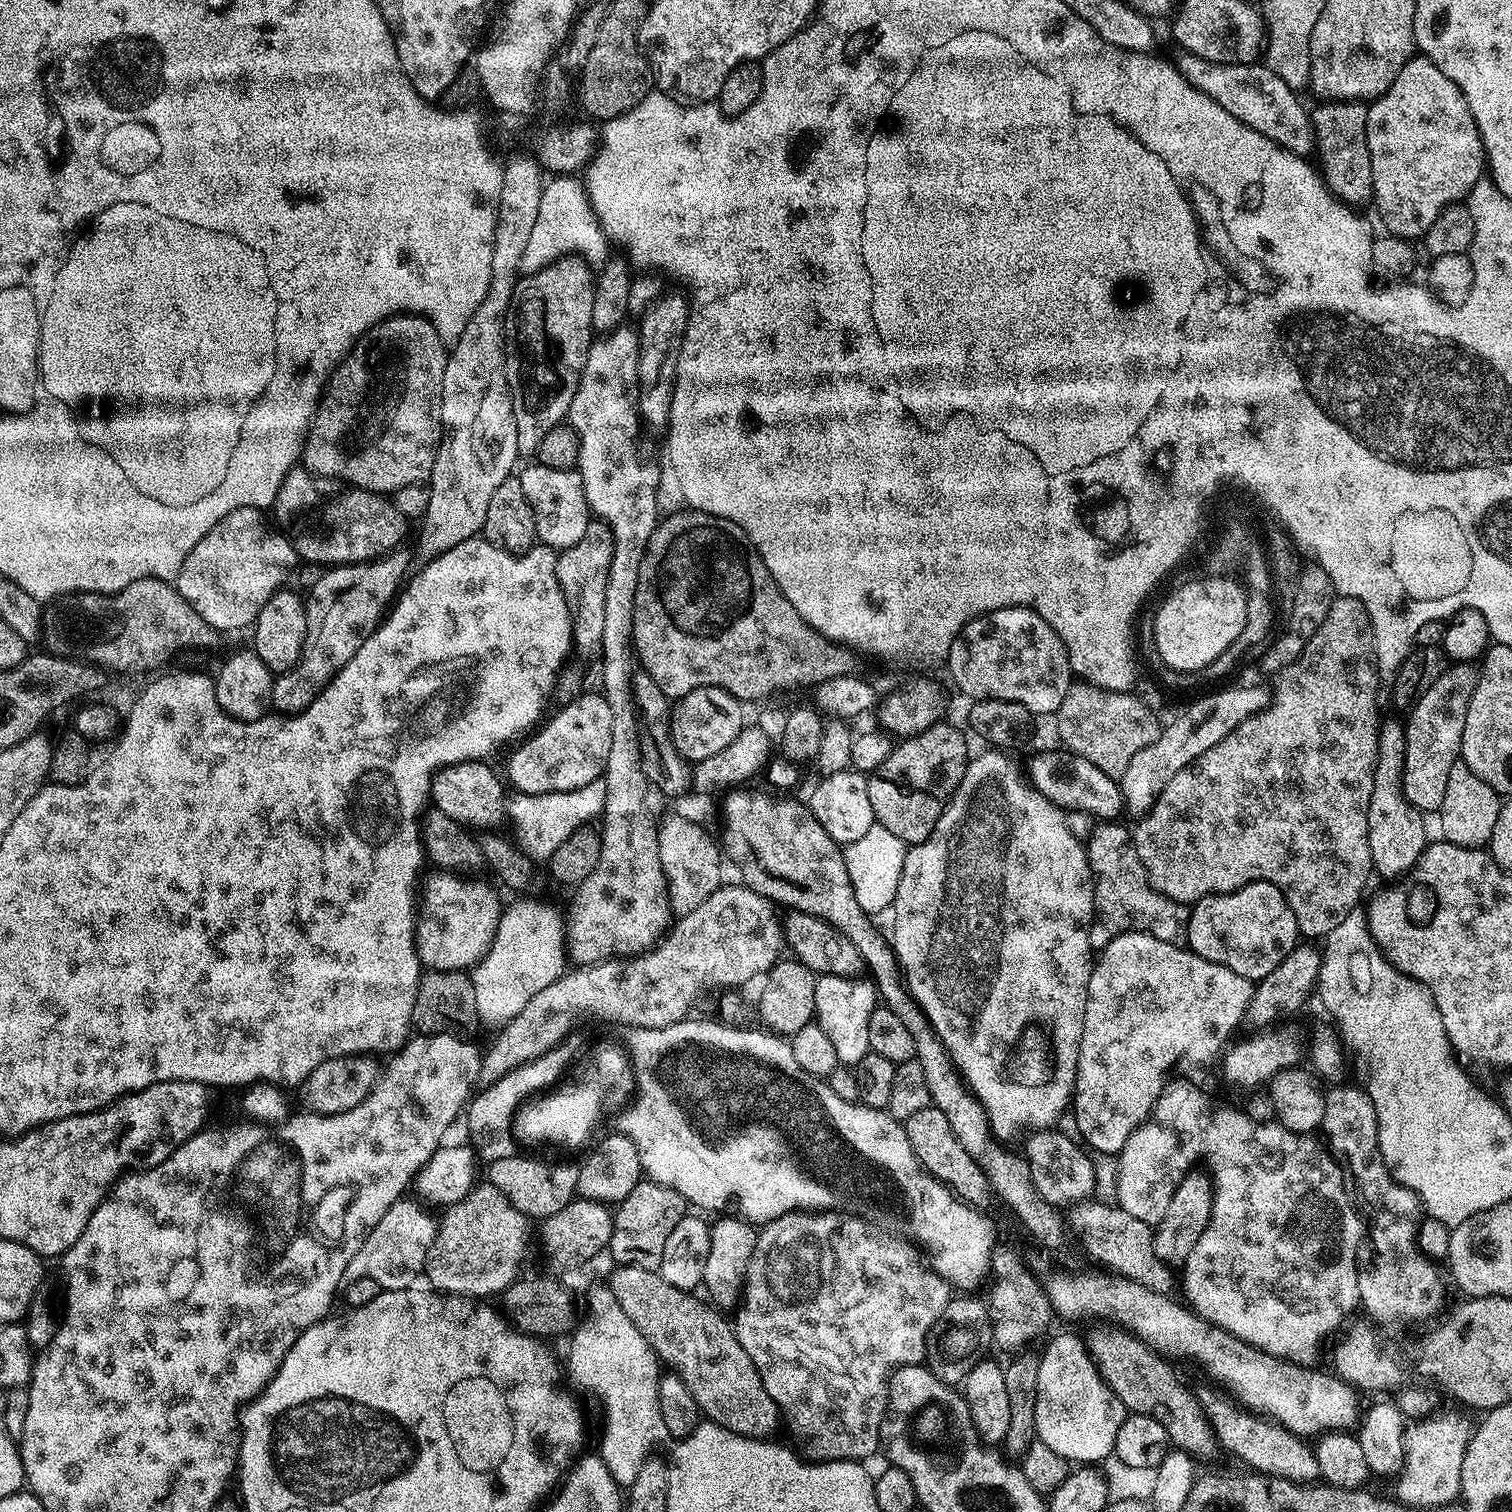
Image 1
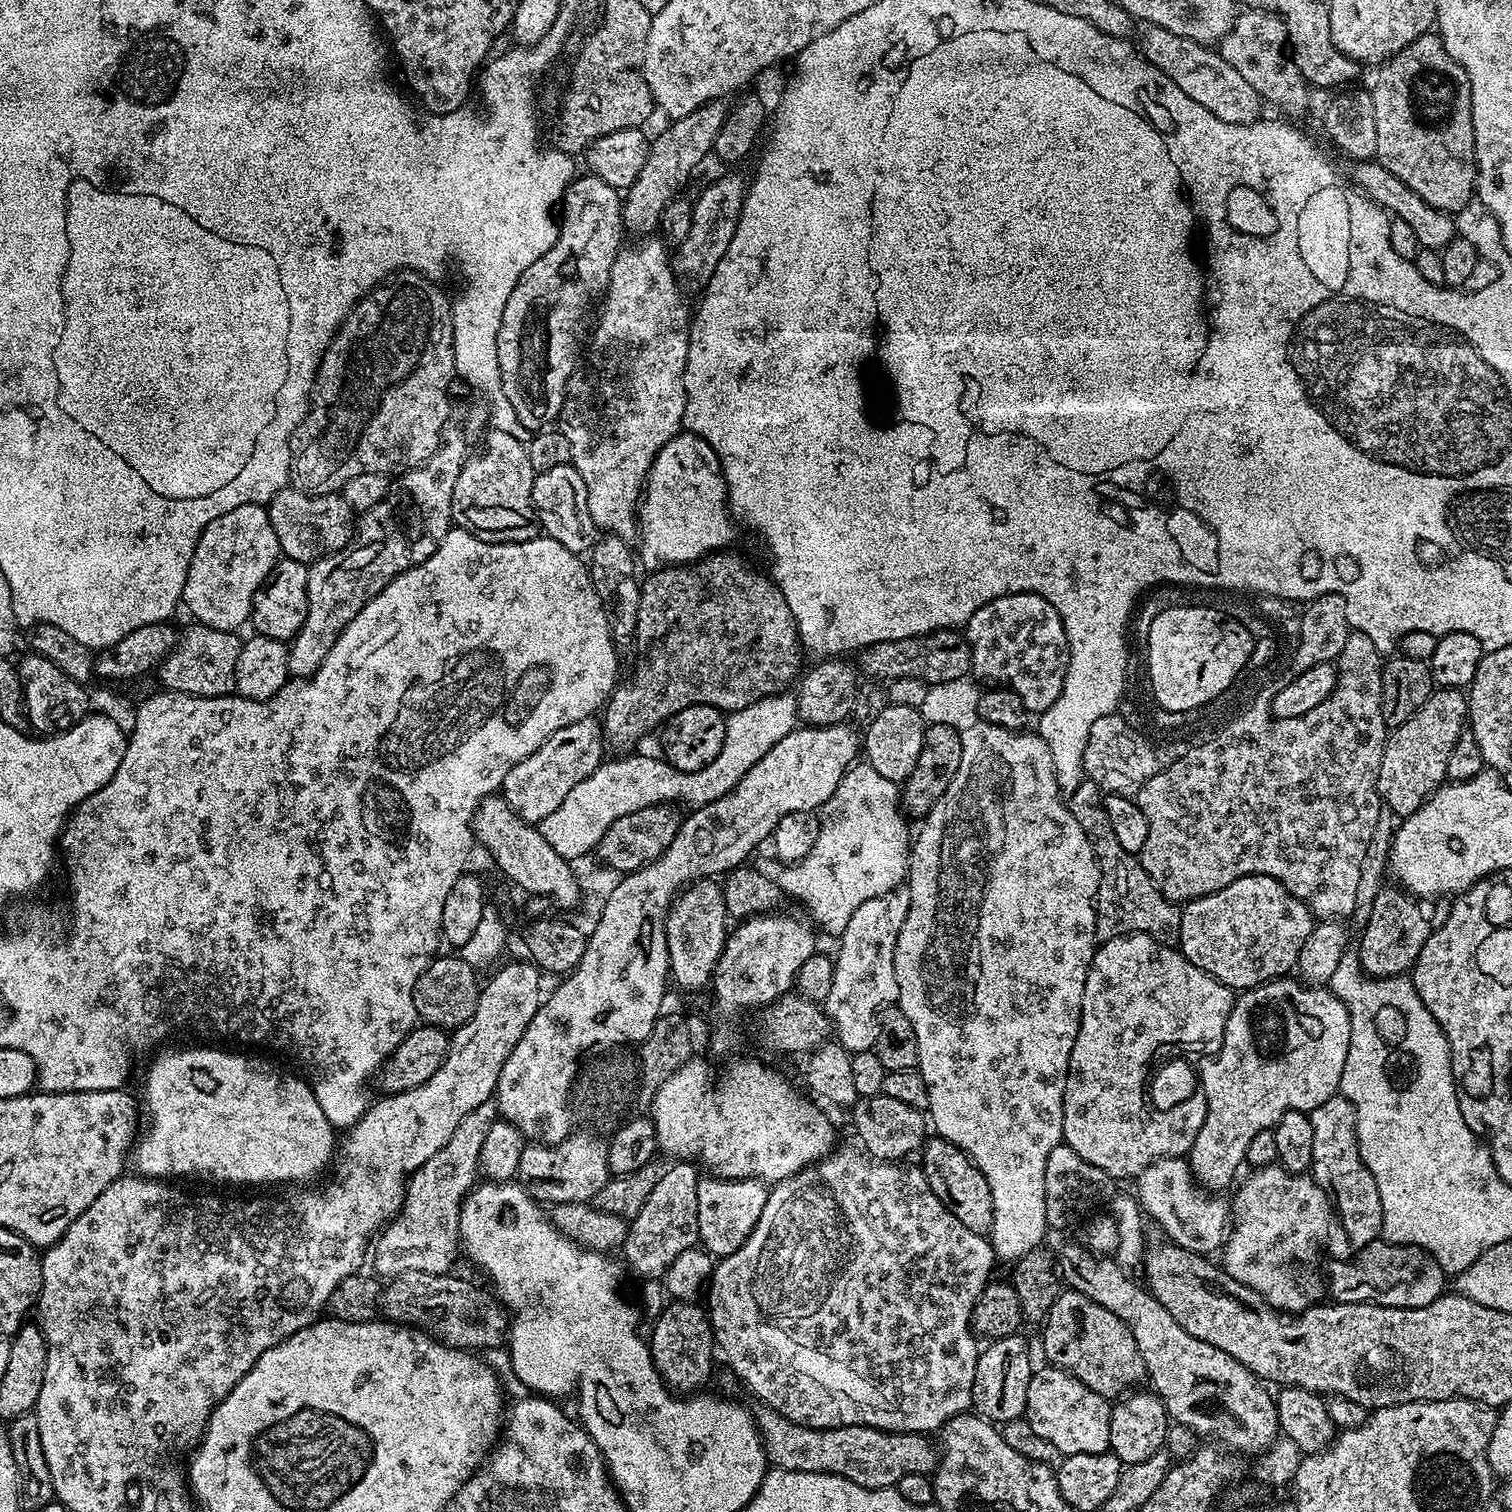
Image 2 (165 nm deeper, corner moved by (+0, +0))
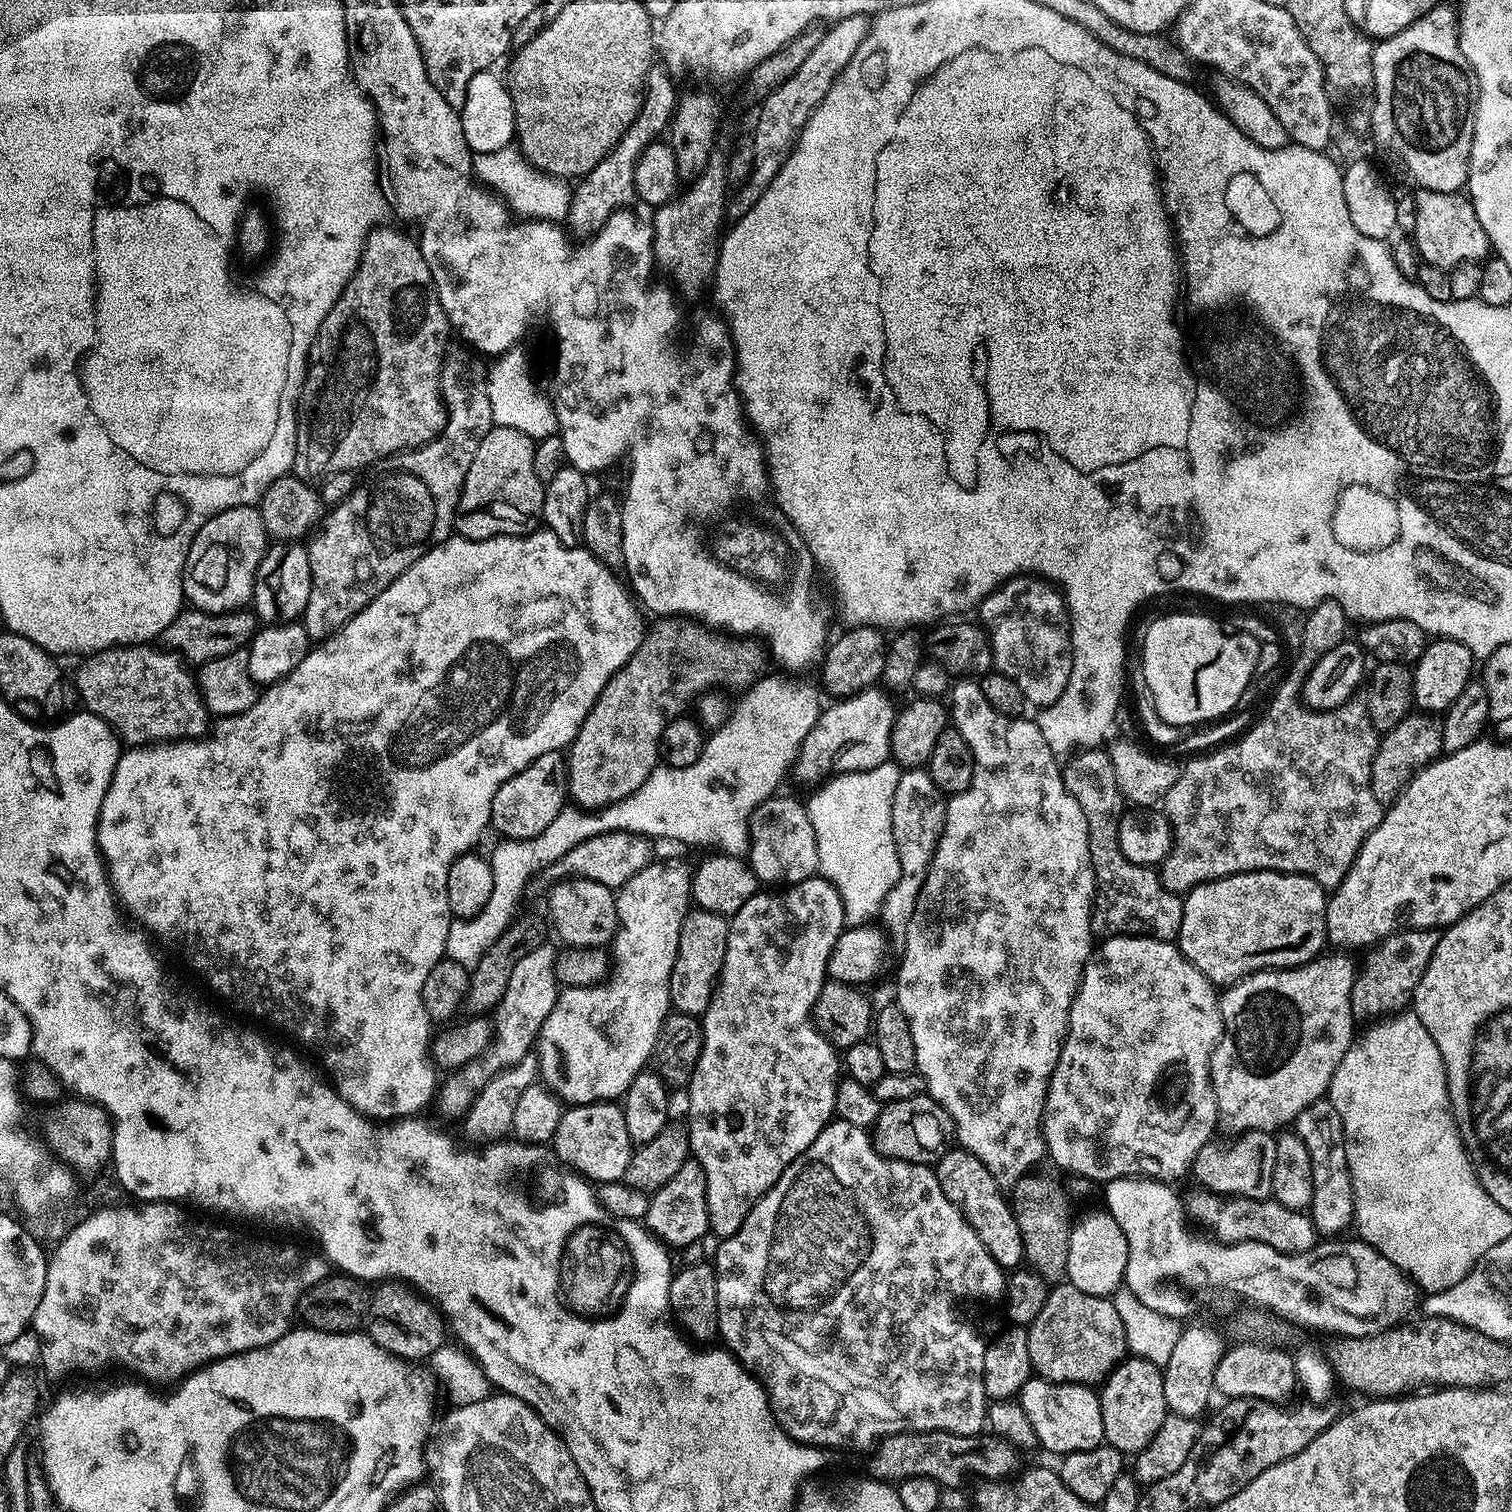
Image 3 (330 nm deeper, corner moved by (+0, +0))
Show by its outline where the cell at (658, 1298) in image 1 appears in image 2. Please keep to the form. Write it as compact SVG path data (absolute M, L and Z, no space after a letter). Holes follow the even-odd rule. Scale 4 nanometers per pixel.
M757 1407L754 1415L756 1428L760 1432L760 1441L764 1444L764 1452L768 1455L771 1467L781 1468L784 1472L817 1472L818 1474L834 1474L846 1478L863 1488L895 1488L906 1474L929 1475L936 1471L938 1448L932 1444L927 1435L918 1432L884 1432L880 1428L871 1428L855 1424L845 1428L807 1428L801 1424L790 1422L782 1414L772 1408Z

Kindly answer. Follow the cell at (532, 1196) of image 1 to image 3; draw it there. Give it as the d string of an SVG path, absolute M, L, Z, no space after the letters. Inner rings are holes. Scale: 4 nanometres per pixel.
M607 1100L565 1107L554 1137L554 1151L569 1169L579 1172L597 1185L623 1180L634 1151L623 1107Z

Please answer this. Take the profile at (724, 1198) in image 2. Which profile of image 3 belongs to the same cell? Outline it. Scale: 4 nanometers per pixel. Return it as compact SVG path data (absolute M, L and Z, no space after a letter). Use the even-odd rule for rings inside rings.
M819 874L780 891L784 892L757 891L756 895L749 898L742 906L742 910L738 910L735 916L728 920L724 969L720 975L718 991L712 997L712 1002L702 1017L704 1044L692 1078L686 1085L686 1092L688 1092L686 1127L692 1147L691 1155L706 1174L708 1226L711 1235L713 1237L716 1235L716 1238L733 1236L740 1229L757 1200L761 1200L775 1186L778 1178L782 1178L782 1174L790 1166L790 1162L794 1162L794 1158L801 1156L810 1146L810 1142L814 1142L814 1138L818 1138L818 1134L822 1134L822 1130L832 1123L836 1116L836 1087L842 1079L842 1056L817 1028L814 1013L824 982L829 979L828 963L830 954L834 950L834 942L838 942L841 932L846 927L844 903L836 887Z

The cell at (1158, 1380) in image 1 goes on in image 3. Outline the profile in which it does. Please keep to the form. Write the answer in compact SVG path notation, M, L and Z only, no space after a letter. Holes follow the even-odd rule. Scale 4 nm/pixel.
M1060 1282L1049 1291L1046 1306L1027 1325L1030 1342L1030 1362L1037 1377L1053 1380L1056 1384L1086 1384L1096 1386L1107 1377L1108 1373L1125 1359L1129 1351L1126 1333L1118 1313L1107 1296L1095 1296L1083 1293L1072 1283Z

